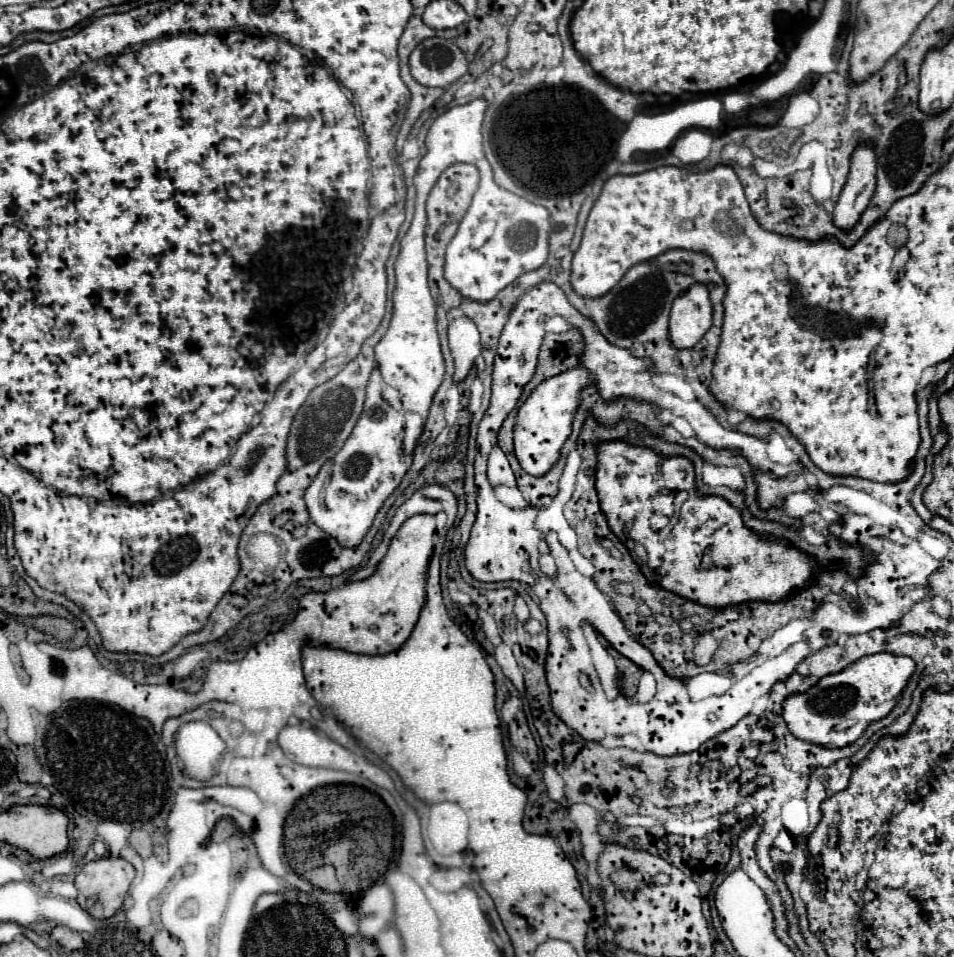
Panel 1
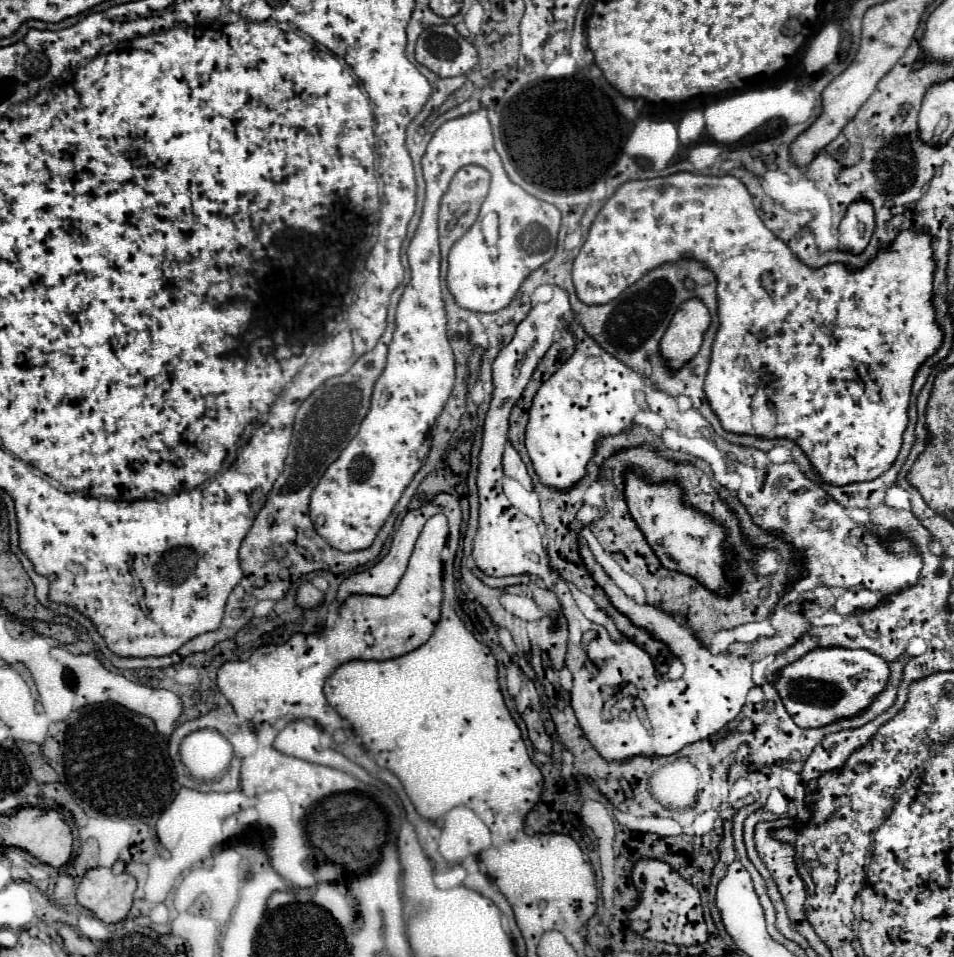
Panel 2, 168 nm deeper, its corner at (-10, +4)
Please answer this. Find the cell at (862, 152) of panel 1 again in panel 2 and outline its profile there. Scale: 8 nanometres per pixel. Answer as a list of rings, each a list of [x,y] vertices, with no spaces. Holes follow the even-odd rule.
[[[855,201],[839,225],[839,249],[849,253],[863,253],[875,229],[875,213],[871,203]]]

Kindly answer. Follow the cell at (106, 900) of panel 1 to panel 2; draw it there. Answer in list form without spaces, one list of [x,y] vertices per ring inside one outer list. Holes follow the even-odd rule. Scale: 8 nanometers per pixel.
[[[95,867],[85,873],[77,887],[77,901],[103,923],[119,923],[127,917],[137,881],[127,873],[115,875],[111,869]]]

